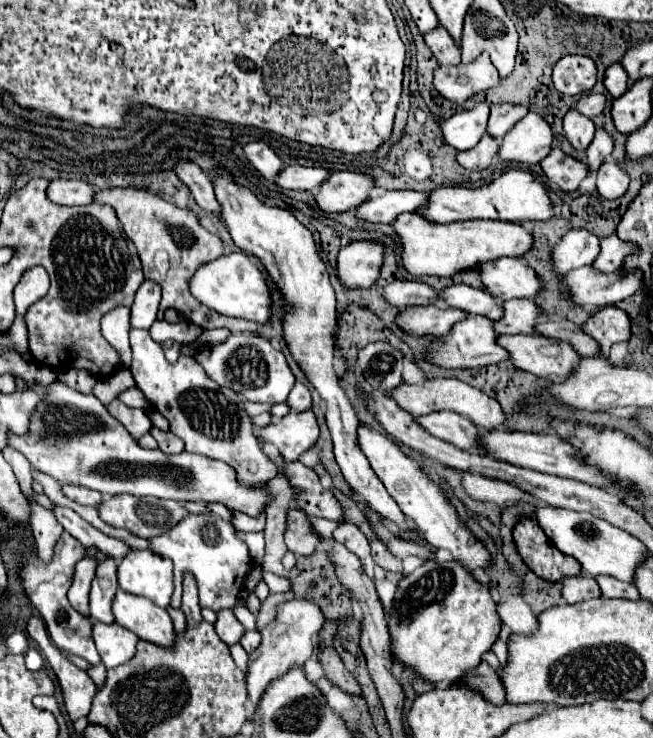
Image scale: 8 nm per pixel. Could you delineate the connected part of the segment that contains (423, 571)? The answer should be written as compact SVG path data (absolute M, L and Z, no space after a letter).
M455 559L443 565L427 561L409 577L403 577L387 623L393 637L393 657L433 683L451 683L465 671L477 667L501 631L501 617L489 583L479 581Z

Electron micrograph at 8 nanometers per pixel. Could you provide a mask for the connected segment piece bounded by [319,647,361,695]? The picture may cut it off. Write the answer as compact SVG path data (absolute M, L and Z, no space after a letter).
M333 647L325 649L325 653L321 653L319 659L323 663L323 669L325 669L327 677L335 685L339 685L343 691L347 691L351 695L361 695L361 685L357 683L357 679L353 677L353 673L345 667L343 659L339 657L339 653Z

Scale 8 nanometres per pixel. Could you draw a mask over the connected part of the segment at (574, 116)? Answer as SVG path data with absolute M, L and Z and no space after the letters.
M573 107L563 119L563 129L565 129L565 137L571 141L575 149L587 149L587 145L593 141L595 135L593 121Z

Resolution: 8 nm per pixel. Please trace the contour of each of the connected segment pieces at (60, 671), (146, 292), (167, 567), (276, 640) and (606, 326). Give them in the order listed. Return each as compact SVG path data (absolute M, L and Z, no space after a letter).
M29 621L27 627L31 639L35 639L49 663L49 667L55 671L63 697L65 697L65 707L67 713L71 717L71 721L83 717L89 713L91 709L91 701L97 693L97 685L93 683L93 679L79 667L75 667L69 657L49 639L47 631L43 631L43 627L35 627L33 629L33 621Z
M147 279L135 295L135 303L131 307L131 325L137 329L149 329L151 323L157 319L159 301L161 301L161 285Z
M129 551L117 567L119 587L167 607L173 593L173 563L153 551Z
M297 599L297 601L287 601L287 603L279 605L277 619L271 621L261 631L261 637L263 637L261 645L249 655L249 661L247 661L247 673L245 673L247 675L245 677L247 697L251 699L255 709L257 709L257 705L271 681L285 675L295 665L301 667L313 655L313 635L321 629L323 623L325 623L325 615L323 615L321 607L313 601Z
M603 307L599 309L585 325L585 333L595 337L601 343L603 355L607 355L609 347L619 341L629 341L631 337L631 317L619 307Z

